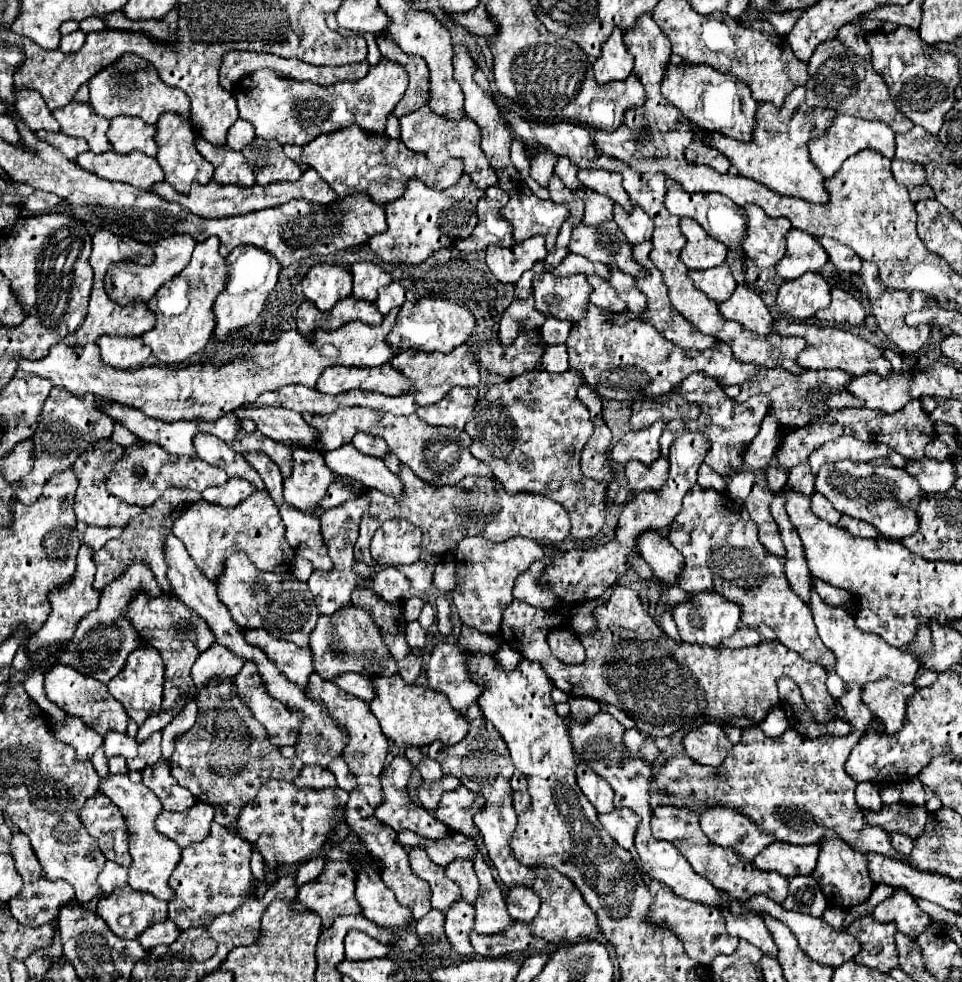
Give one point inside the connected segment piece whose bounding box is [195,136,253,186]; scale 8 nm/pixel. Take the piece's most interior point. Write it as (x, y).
(231, 167)

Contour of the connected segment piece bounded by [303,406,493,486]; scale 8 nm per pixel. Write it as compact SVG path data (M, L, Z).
M353 406L353 408L339 408L331 414L303 412L303 420L307 420L307 424L311 424L319 432L315 444L319 444L319 448L323 450L333 450L333 448L339 448L341 444L351 442L355 432L383 436L389 446L389 452L393 452L403 464L407 464L425 482L435 484L435 486L457 484L469 472L479 474L479 476L493 476L487 470L487 466L481 464L481 460L475 460L471 452L467 452L471 438L465 432L459 432L457 436L455 428L437 428L437 426L423 424L423 420L419 420L415 414L395 416L395 414L379 412L373 408Z

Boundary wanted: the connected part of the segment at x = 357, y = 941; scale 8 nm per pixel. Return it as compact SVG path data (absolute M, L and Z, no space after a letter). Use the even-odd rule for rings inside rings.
M351 930L345 936L345 956L349 960L371 960L371 958L385 958L391 946L383 944L361 930Z

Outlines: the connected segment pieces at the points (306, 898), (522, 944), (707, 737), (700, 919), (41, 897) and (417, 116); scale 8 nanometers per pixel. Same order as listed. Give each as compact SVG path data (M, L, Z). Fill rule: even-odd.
M325 848L325 858L327 858L329 862L327 862L327 866L323 868L323 874L321 874L317 880L307 882L305 886L301 886L299 896L297 896L295 904L293 904L293 910L311 910L311 912L319 914L319 916L323 918L323 926L327 928L327 926L333 924L333 920L335 920L337 916L347 916L347 914L355 916L355 914L361 912L361 910L359 910L359 904L357 904L357 900L355 900L357 868L359 868L361 864L375 864L375 866L379 868L379 866L381 866L381 860L375 860L373 856L361 854L361 852L355 852L355 850L353 850L353 852L345 852L345 850L341 850L341 848Z
M513 920L511 928L507 928L507 932L499 932L497 936L479 936L471 930L471 946L479 956L497 958L515 950L541 950L543 940L531 936L529 924L519 924Z
M711 722L689 732L683 738L683 746L695 762L707 764L707 766L723 764L727 752L733 748L733 744L723 732L723 726L711 724Z
M653 880L649 884L649 892L653 896L653 904L647 912L647 920L653 926L667 928L675 936L679 936L679 940L683 942L685 952L689 954L691 960L695 960L699 964L711 964L715 956L735 952L739 940L727 936L725 920L723 920L719 908L707 908L707 904L691 904L691 900L683 900L683 898L675 896L671 892L671 888L667 888L665 884L659 884L657 880Z
M21 832L13 834L13 840L11 840L11 856L15 860L15 868L17 872L23 876L23 890L9 900L9 910L11 914L15 916L15 920L19 920L21 924L25 926L41 926L41 924L49 924L49 922L55 922L57 920L57 912L63 904L75 900L75 890L71 884L67 884L65 880L47 880L43 876L43 870L41 870L41 864L29 844L29 838Z
M425 104L423 108L401 116L399 118L401 124L401 140L405 142L405 146L413 152L423 152L437 168L443 166L449 158L461 158L465 168L463 172L469 174L475 184L479 188L489 188L489 186L497 186L497 174L495 170L489 166L489 160L483 158L483 150L481 150L481 132L474 121L464 116L461 120L447 120L445 116L435 114L429 104Z

